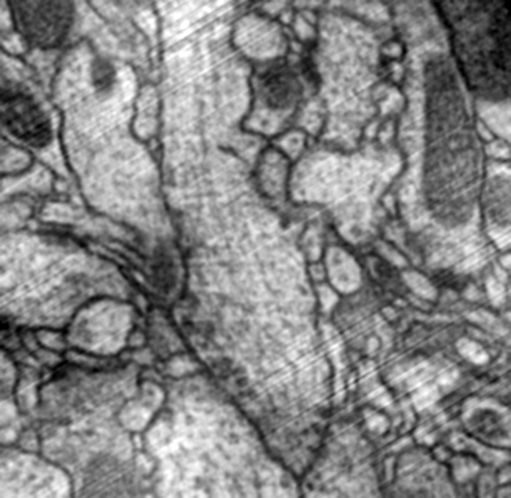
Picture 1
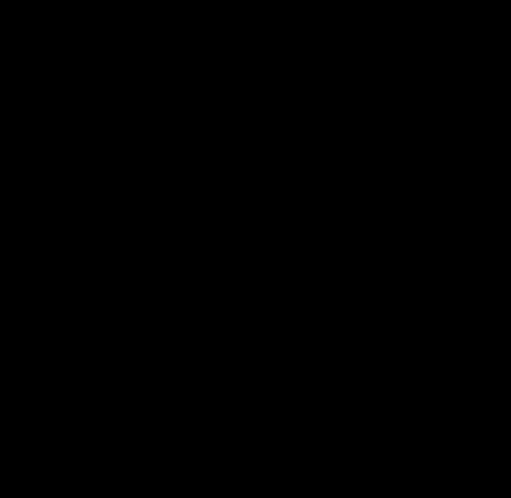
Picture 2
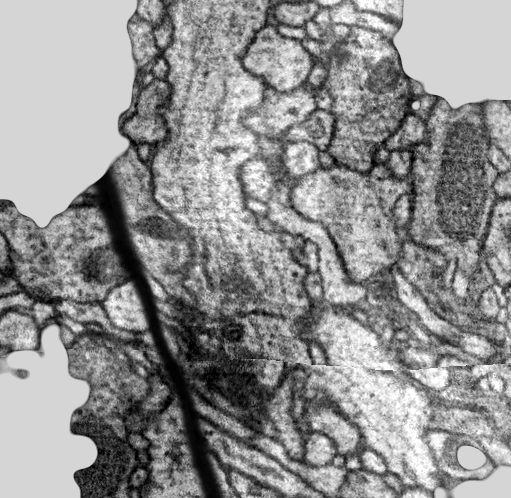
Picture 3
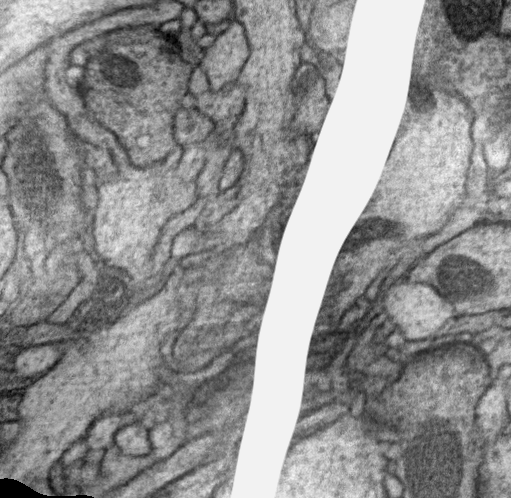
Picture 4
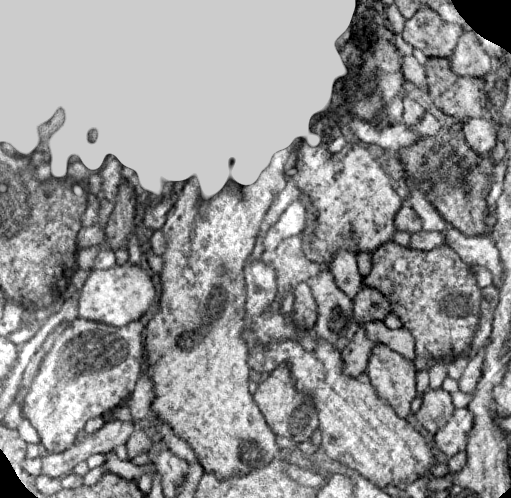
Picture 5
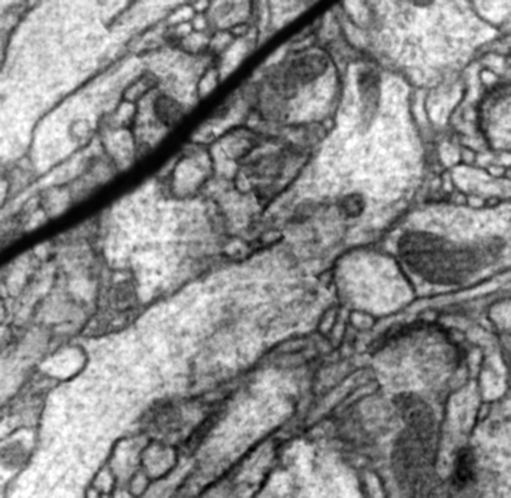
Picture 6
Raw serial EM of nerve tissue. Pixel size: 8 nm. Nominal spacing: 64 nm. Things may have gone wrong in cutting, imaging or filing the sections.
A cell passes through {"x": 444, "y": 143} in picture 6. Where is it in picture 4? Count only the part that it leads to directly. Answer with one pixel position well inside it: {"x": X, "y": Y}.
{"x": 510, "y": 189}

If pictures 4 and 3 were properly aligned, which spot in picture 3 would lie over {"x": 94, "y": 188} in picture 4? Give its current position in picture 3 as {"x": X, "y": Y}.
{"x": 404, "y": 195}

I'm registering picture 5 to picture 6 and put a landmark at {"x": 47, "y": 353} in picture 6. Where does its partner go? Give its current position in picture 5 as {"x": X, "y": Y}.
{"x": 348, "y": 37}

